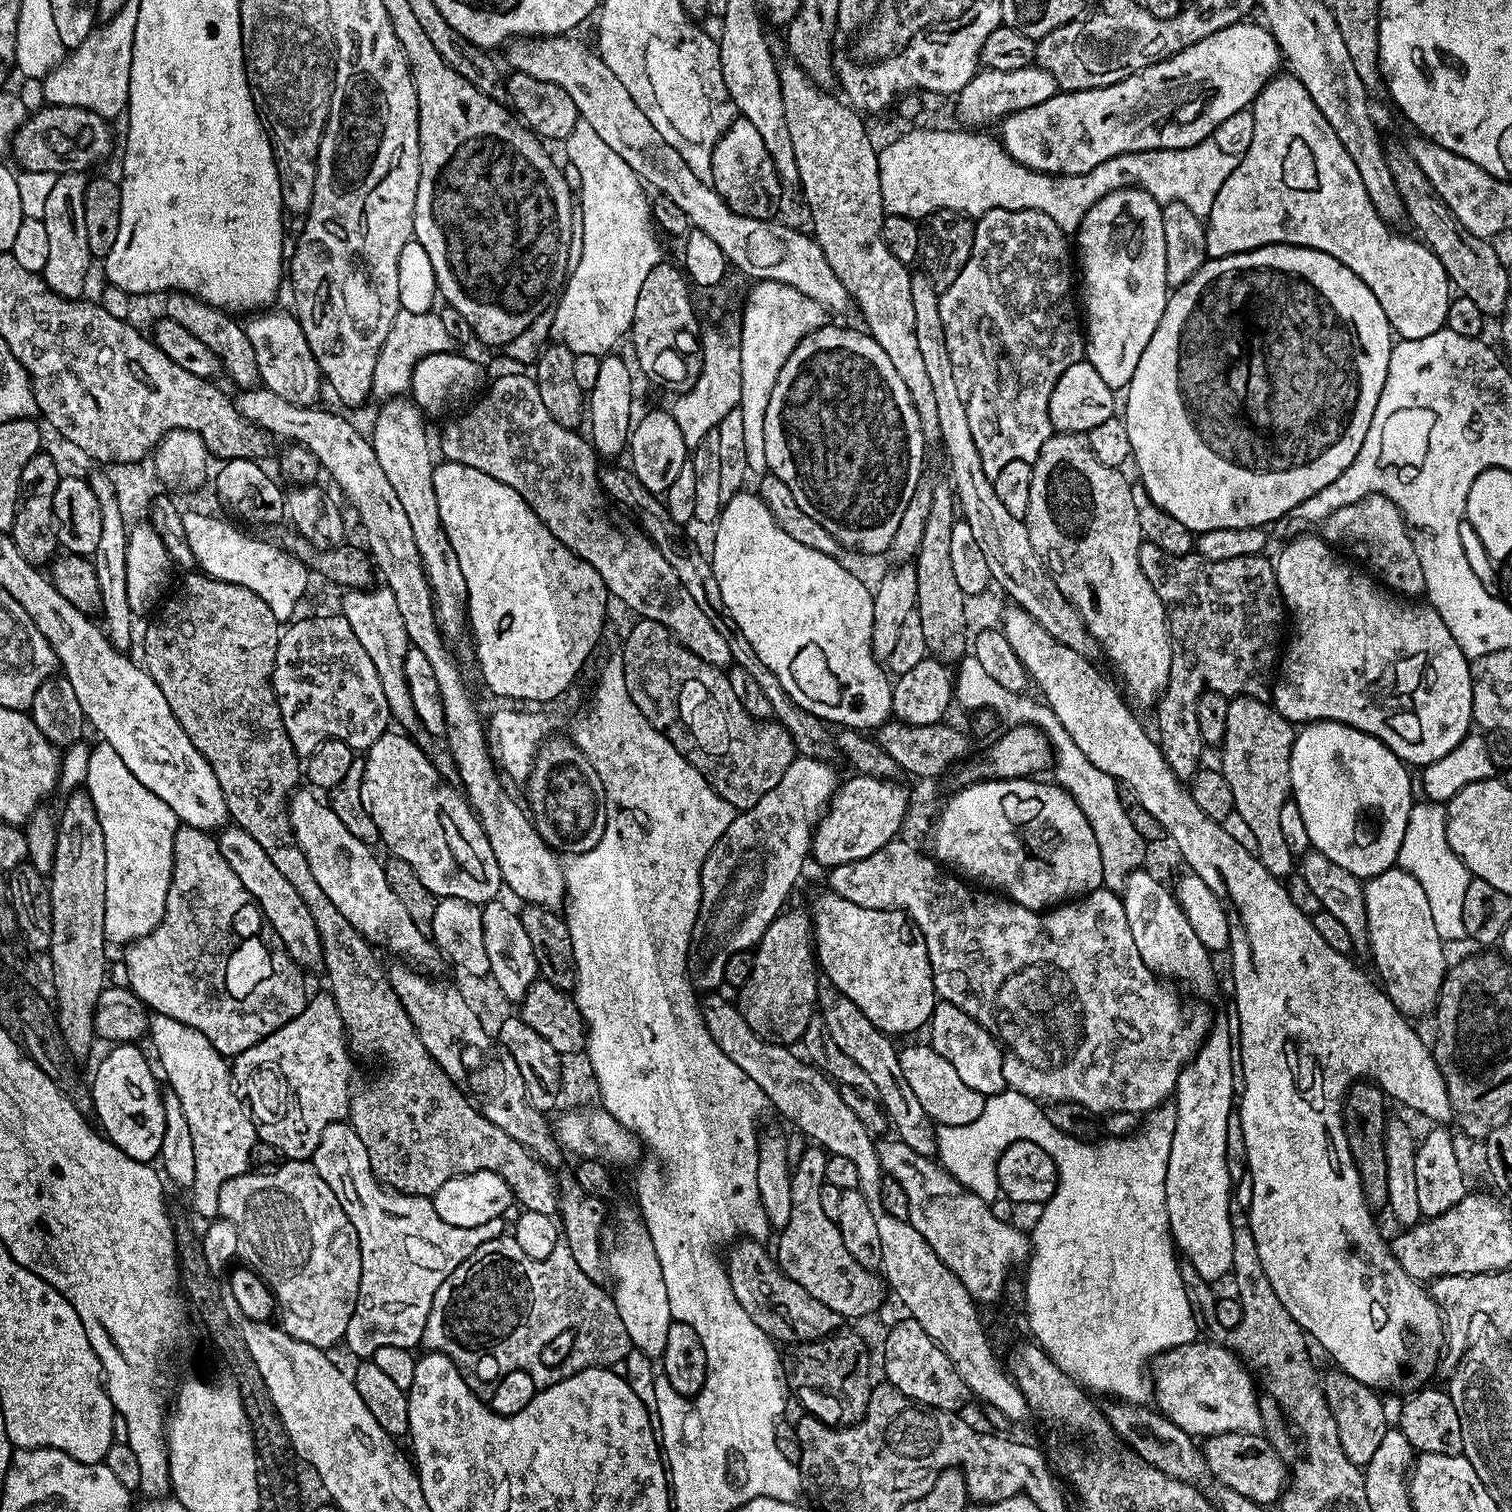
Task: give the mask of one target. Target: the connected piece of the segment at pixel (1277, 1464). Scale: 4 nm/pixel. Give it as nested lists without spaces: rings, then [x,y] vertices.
[[[1227,1432],[1207,1437],[1202,1451],[1211,1479],[1217,1485],[1230,1487],[1252,1499],[1254,1503],[1272,1506],[1284,1495],[1286,1465],[1280,1453],[1268,1443],[1263,1435],[1254,1433]]]

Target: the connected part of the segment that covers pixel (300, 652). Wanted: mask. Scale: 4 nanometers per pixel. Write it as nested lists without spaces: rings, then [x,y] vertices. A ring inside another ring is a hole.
[[[278,642],[278,654],[272,671],[272,688],[276,692],[278,710],[290,734],[290,742],[296,755],[301,758],[309,756],[316,747],[327,740],[341,740],[354,750],[367,750],[384,732],[389,731],[390,713],[385,705],[378,683],[374,662],[360,642],[357,644],[304,644],[304,648],[284,648]]]

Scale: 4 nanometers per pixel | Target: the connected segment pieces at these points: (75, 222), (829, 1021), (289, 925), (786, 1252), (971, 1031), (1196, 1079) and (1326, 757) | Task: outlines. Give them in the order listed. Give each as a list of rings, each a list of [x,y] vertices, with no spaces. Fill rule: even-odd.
[[[65,172],[57,175],[54,190],[46,201],[44,225],[50,241],[50,254],[46,257],[43,277],[59,296],[79,300],[85,295],[84,283],[88,280],[88,267],[94,263],[90,242],[86,242],[86,190],[89,177],[82,172]]]
[[[833,986],[821,987],[818,992],[818,1012],[826,1022],[826,1030],[830,1030],[830,1038],[838,1042],[838,1046],[844,1053],[850,1054],[854,1062],[862,1070],[866,1070],[870,1082],[874,1082],[874,1095],[883,1106],[891,1127],[896,1128],[895,1135],[901,1145],[911,1155],[927,1156],[929,1158],[937,1155],[936,1148],[936,1129],[937,1125],[922,1110],[922,1102],[918,1102],[914,1090],[910,1090],[910,1082],[906,1082],[906,1074],[902,1074],[902,1062],[897,1045],[892,1045],[889,1033],[879,1032],[878,1029],[862,1014],[846,994],[842,994]]]
[[[235,826],[225,827],[219,833],[218,843],[222,858],[226,858],[230,870],[238,874],[238,882],[246,886],[253,900],[259,904],[272,929],[278,934],[278,938],[282,938],[286,950],[292,956],[292,961],[304,970],[319,969],[324,963],[324,955],[314,918],[310,918],[310,910],[306,910],[306,902],[302,902],[298,890],[294,890],[294,886],[286,882],[282,870],[278,870],[274,862],[270,862],[266,850],[258,846],[257,840],[250,833]]]
[[[808,1146],[797,1166],[791,1169],[790,1189],[791,1189],[791,1215],[790,1220],[784,1228],[779,1229],[780,1241],[774,1248],[774,1259],[780,1266],[780,1271],[785,1272],[791,1280],[798,1282],[806,1294],[818,1298],[830,1310],[834,1310],[842,1318],[857,1318],[862,1315],[875,1313],[880,1307],[879,1304],[886,1296],[886,1284],[883,1279],[873,1269],[862,1266],[850,1255],[850,1250],[846,1250],[846,1242],[842,1242],[842,1234],[838,1230],[835,1220],[826,1218],[822,1211],[822,1198],[820,1191],[826,1183],[826,1162],[829,1153],[820,1146]]]
[[[940,1000],[937,1001],[935,1010],[932,1012],[932,1017],[929,1020],[928,1031],[929,1030],[930,1038],[928,1038],[928,1040],[930,1046],[936,1053],[947,1058],[947,1061],[950,1062],[954,1070],[957,1071],[958,1078],[962,1079],[962,1082],[965,1082],[966,1086],[970,1086],[972,1090],[978,1090],[978,1092],[986,1098],[995,1093],[1005,1091],[1007,1084],[1002,1074],[1002,1062],[1005,1057],[1003,1049],[997,1044],[992,1033],[986,1031],[978,1021],[970,1018],[964,1010],[958,1006],[954,1006],[953,1003]]]
[[[1213,1019],[1208,1037],[1200,1045],[1196,1055],[1180,1069],[1174,1093],[1176,1105],[1174,1142],[1170,1142],[1170,1162],[1166,1162],[1166,1210],[1172,1243],[1186,1263],[1194,1266],[1200,1277],[1209,1282],[1217,1282],[1216,1280],[1222,1279],[1223,1276],[1227,1277],[1231,1273],[1233,1261],[1230,1200],[1234,1196],[1234,1183],[1226,1164],[1227,1118],[1234,1110],[1234,1093],[1237,1091],[1236,1084],[1232,1081],[1232,1072],[1234,1076],[1233,1029],[1232,1032],[1228,1029],[1226,1021]]]
[[[1315,720],[1313,724],[1303,725],[1296,733],[1296,741],[1290,754],[1290,782],[1292,783],[1290,796],[1296,801],[1298,810],[1302,810],[1302,822],[1306,822],[1309,845],[1315,851],[1326,854],[1326,858],[1330,858],[1330,862],[1342,866],[1342,870],[1350,870],[1350,874],[1357,876],[1361,882],[1367,882],[1370,877],[1382,874],[1386,869],[1393,867],[1398,858],[1398,850],[1402,846],[1402,834],[1406,834],[1406,822],[1410,818],[1410,810],[1414,803],[1412,795],[1414,780],[1413,777],[1408,777],[1407,771],[1409,772],[1409,769],[1404,761],[1397,758],[1381,740],[1374,738],[1368,732],[1339,724],[1333,720]]]

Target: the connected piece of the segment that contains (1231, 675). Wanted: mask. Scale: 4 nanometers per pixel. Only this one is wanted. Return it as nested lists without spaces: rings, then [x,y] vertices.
[[[1144,542],[1138,550],[1138,562],[1142,566],[1142,574],[1154,586],[1158,598],[1162,602],[1164,612],[1168,615],[1168,638],[1172,646],[1172,657],[1170,658],[1170,674],[1168,675],[1168,686],[1159,697],[1156,708],[1156,724],[1160,727],[1158,743],[1160,752],[1164,756],[1170,770],[1182,782],[1191,781],[1192,775],[1201,767],[1200,755],[1206,751],[1206,745],[1202,734],[1198,734],[1198,722],[1196,721],[1196,699],[1203,692],[1221,692],[1226,697],[1249,696],[1255,700],[1267,701],[1272,694],[1274,683],[1274,673],[1278,668],[1278,657],[1282,652],[1282,640],[1280,644],[1280,631],[1286,628],[1286,609],[1284,600],[1280,597],[1278,590],[1278,578],[1276,577],[1276,566],[1271,559],[1267,560],[1267,555],[1247,556],[1246,558],[1226,558],[1226,562],[1214,562],[1210,558],[1202,558],[1196,555],[1195,551],[1186,553],[1184,556],[1166,554],[1166,550],[1158,550],[1158,546]]]

